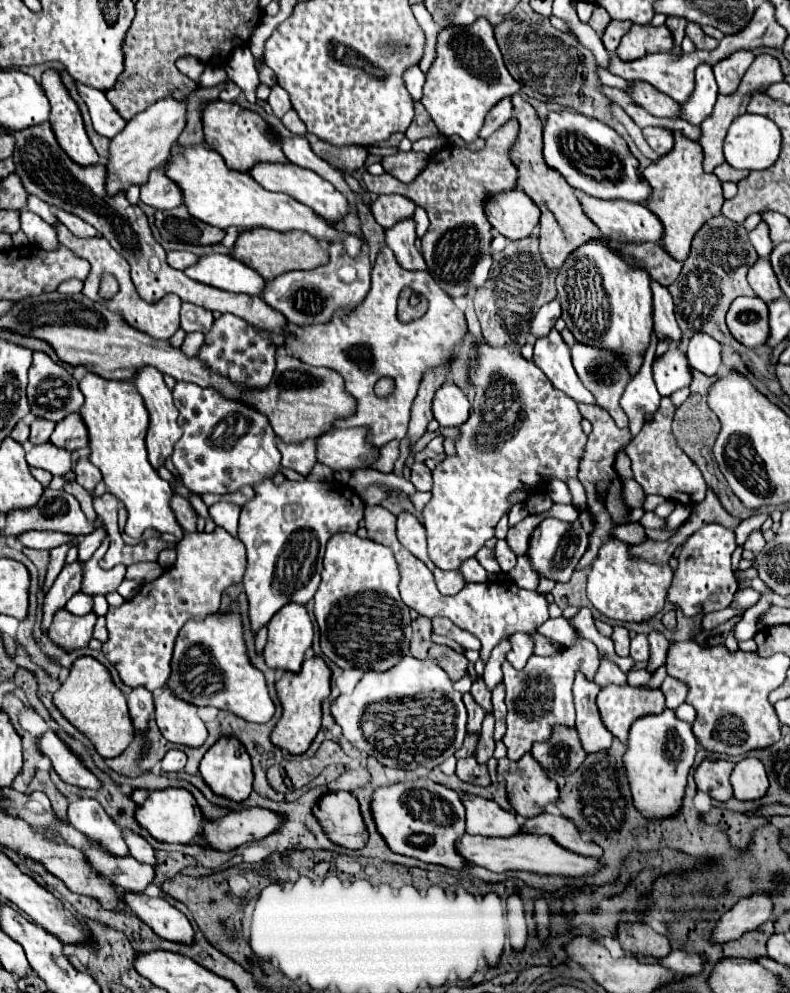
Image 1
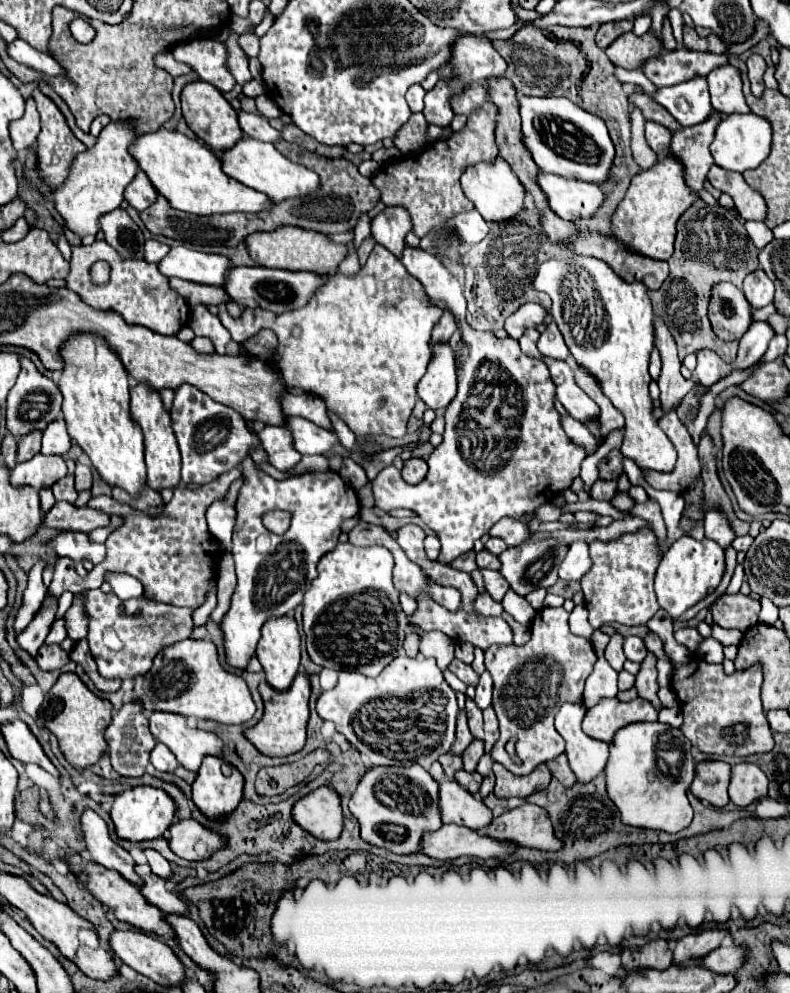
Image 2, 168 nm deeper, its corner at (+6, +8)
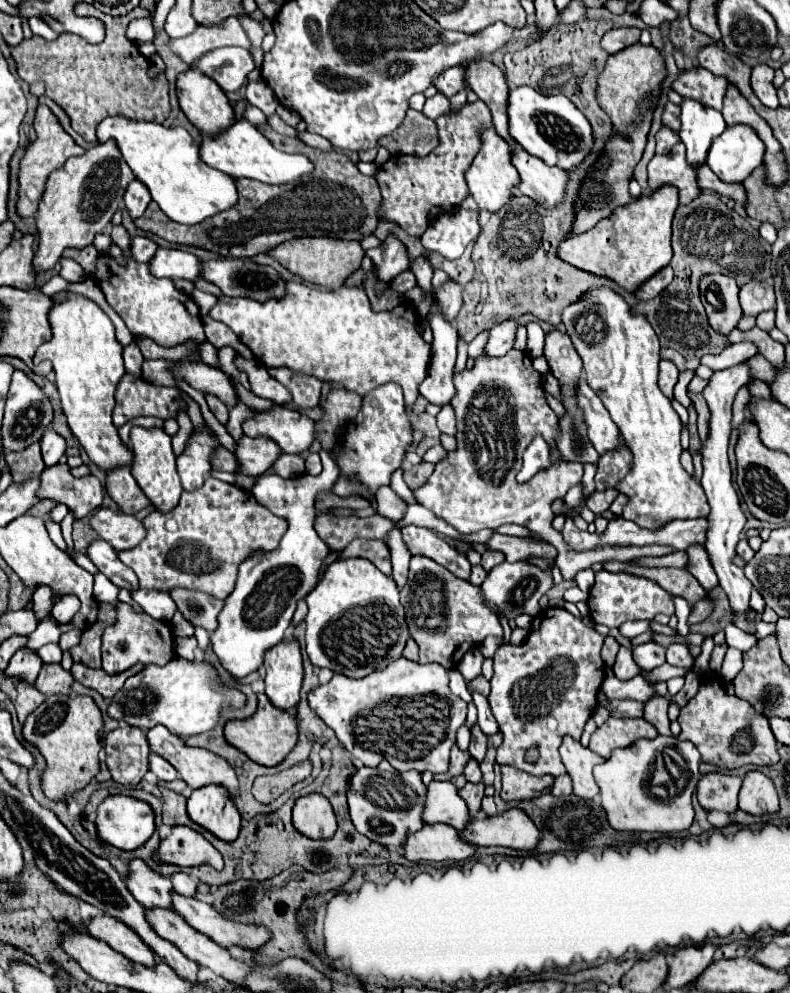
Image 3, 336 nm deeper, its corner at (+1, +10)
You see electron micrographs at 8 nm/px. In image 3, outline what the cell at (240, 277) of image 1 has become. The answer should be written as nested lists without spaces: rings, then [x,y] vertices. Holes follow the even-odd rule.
[[[157,248],[155,256],[149,260],[149,272],[157,278],[199,278],[199,260],[183,250]]]

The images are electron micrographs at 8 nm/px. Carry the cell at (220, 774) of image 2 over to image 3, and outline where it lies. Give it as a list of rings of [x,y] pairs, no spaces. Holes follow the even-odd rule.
[[[223,788],[193,790],[187,800],[187,816],[223,842],[233,842],[239,836],[241,814]]]

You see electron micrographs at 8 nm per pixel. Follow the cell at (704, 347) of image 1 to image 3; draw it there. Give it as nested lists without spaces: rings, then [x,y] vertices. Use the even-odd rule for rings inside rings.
[[[745,364],[731,366],[727,370],[719,370],[711,376],[707,388],[703,390],[703,396],[707,400],[711,418],[709,418],[709,434],[707,440],[703,442],[703,476],[701,476],[701,486],[705,490],[705,496],[711,506],[711,514],[707,516],[709,520],[709,532],[707,532],[707,554],[709,560],[719,576],[719,586],[727,592],[729,596],[729,606],[733,612],[733,624],[741,628],[747,634],[757,634],[757,620],[749,620],[749,594],[751,594],[751,582],[745,578],[743,568],[737,568],[733,564],[735,558],[735,546],[741,540],[741,530],[745,526],[745,514],[739,506],[739,496],[731,484],[731,468],[727,460],[727,446],[729,446],[729,434],[731,434],[731,404],[737,394],[737,390],[749,380],[749,368]]]

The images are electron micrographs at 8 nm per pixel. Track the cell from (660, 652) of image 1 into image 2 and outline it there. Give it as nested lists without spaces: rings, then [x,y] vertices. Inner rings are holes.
[[[652,652],[646,654],[646,658],[640,662],[640,672],[636,674],[636,690],[640,698],[646,698],[648,702],[654,704],[656,710],[662,708],[656,692],[658,692],[658,684],[656,684],[656,656]]]

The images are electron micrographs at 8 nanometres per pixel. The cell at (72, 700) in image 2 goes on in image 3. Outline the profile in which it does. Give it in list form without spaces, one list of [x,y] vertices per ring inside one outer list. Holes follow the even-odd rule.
[[[49,696],[35,712],[27,716],[21,734],[29,744],[37,746],[47,762],[41,774],[41,788],[49,800],[67,802],[75,792],[83,790],[95,778],[99,772],[97,754],[101,750],[101,732],[101,710],[87,696],[77,696],[73,700],[63,696]]]

